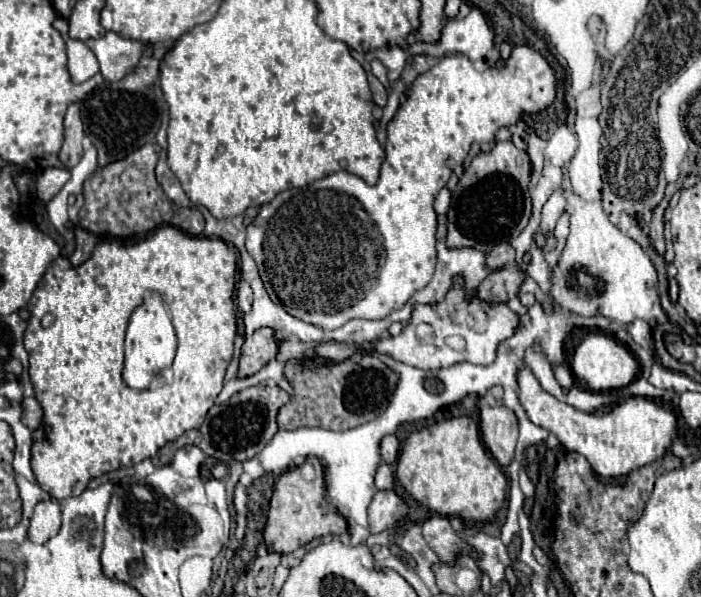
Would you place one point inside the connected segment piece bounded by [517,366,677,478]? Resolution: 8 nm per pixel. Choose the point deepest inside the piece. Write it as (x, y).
(637, 431)

